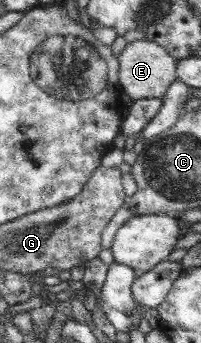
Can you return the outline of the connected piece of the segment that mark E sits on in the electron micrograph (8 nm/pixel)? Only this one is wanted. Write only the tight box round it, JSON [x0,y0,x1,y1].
[118,40,178,102]

